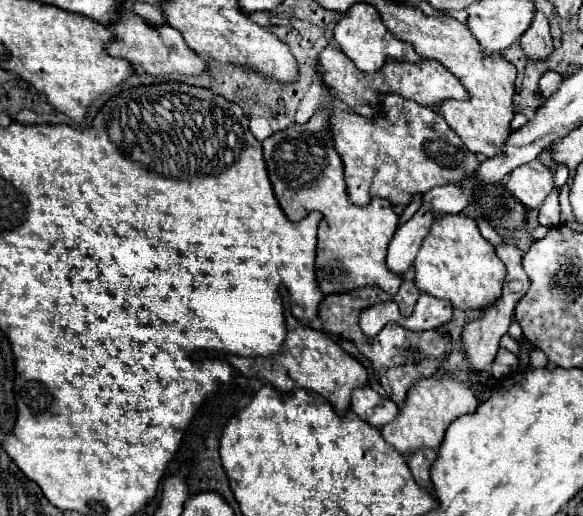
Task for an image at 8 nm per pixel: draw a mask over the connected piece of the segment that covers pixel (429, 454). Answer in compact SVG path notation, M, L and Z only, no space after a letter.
M422 449L422 451L412 453L408 459L408 467L412 471L414 481L430 493L434 493L434 485L430 479L430 467L436 461L436 457L438 457L438 453L434 449Z

